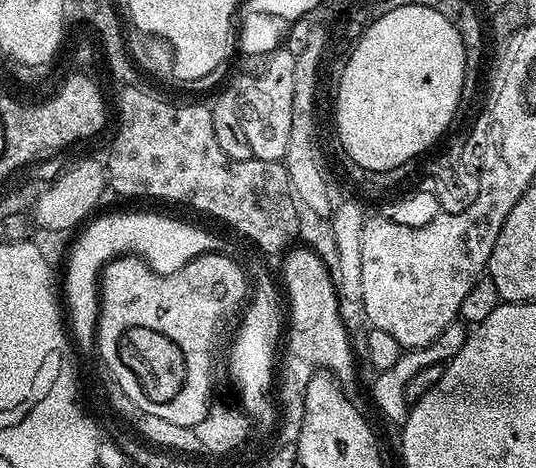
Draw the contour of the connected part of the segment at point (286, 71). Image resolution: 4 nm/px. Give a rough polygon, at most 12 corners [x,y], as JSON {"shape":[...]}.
{"shape":[[279,48],[237,90],[252,157],[282,162],[295,56]]}

